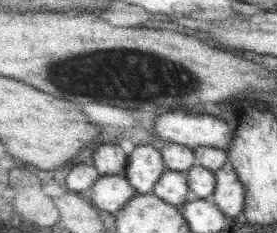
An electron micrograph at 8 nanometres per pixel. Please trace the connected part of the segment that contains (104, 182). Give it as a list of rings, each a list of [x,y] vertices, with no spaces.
[[[101,176],[91,188],[91,204],[102,212],[119,212],[139,193],[127,176]]]

